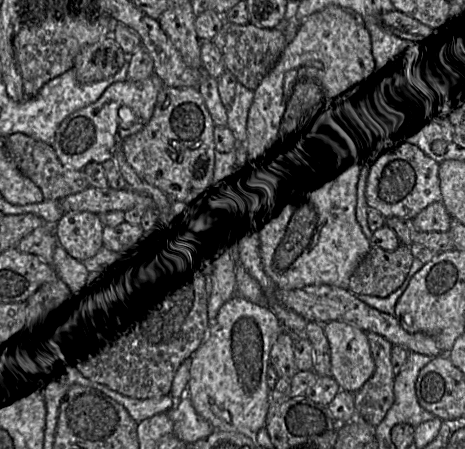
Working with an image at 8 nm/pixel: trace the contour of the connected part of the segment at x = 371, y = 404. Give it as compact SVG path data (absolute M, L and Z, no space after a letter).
M367 333L375 371L372 377L354 393L357 417L376 428L394 403L394 379L391 350L393 345L376 333Z

